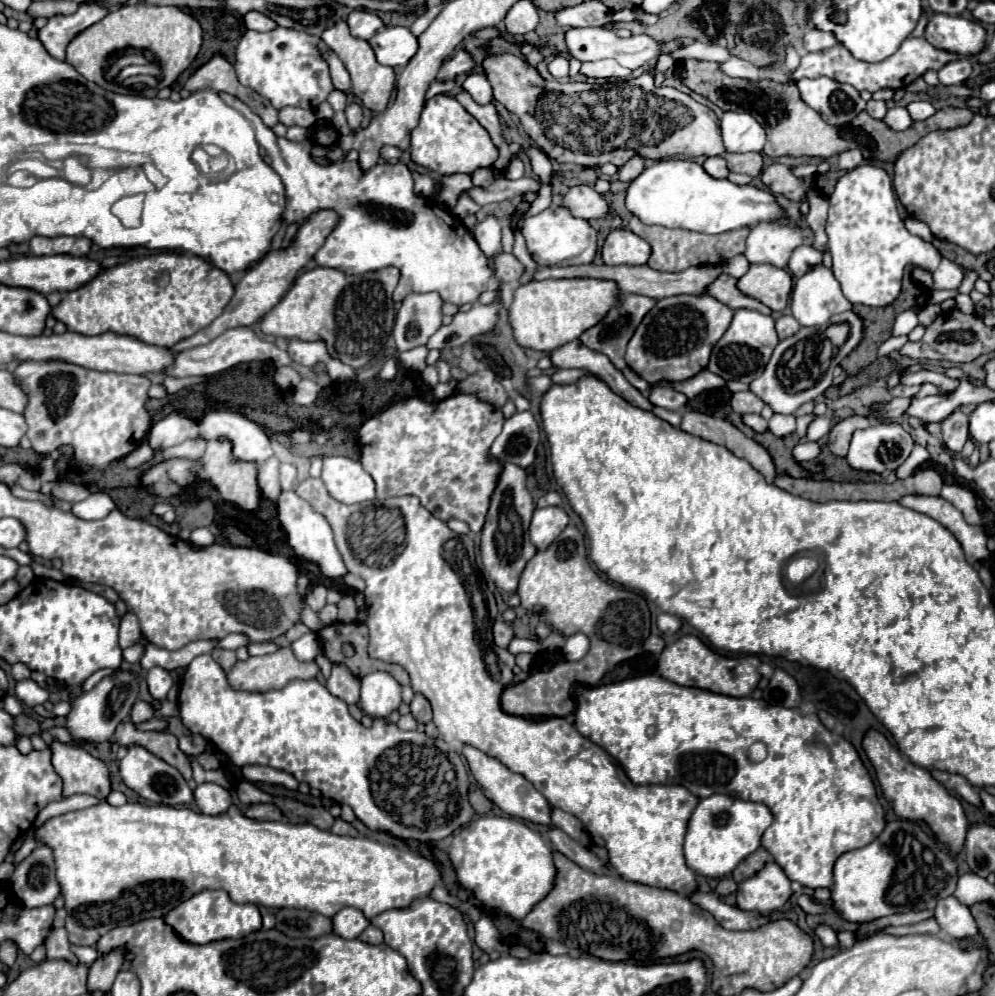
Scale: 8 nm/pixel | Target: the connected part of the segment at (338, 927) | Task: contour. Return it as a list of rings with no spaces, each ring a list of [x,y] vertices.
[[[341,908],[333,918],[333,932],[341,938],[357,938],[367,926],[369,926],[369,920],[363,916],[361,910],[357,908]]]

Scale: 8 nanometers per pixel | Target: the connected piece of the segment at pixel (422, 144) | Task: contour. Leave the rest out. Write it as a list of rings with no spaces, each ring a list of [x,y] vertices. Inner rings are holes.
[[[437,94],[425,102],[421,120],[411,132],[411,160],[431,170],[437,176],[449,176],[457,172],[475,172],[477,168],[489,168],[497,160],[499,152],[487,130],[449,94]]]

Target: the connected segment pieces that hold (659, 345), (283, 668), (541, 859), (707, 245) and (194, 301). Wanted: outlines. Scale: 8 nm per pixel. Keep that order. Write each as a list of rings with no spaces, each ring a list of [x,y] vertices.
[[[679,294],[661,298],[635,330],[627,346],[625,360],[633,372],[651,384],[659,380],[687,380],[707,366],[711,350],[729,328],[733,314],[733,308],[707,294]]]
[[[279,648],[273,654],[251,656],[247,662],[237,662],[233,670],[227,672],[229,684],[235,690],[249,692],[277,690],[295,678],[313,680],[317,674],[319,666],[313,660],[301,662],[291,648]]]
[[[481,816],[479,820],[469,822],[459,834],[455,834],[449,858],[463,888],[471,890],[485,906],[497,908],[515,920],[523,920],[523,916],[527,916],[527,912],[531,912],[531,908],[535,908],[535,904],[539,904],[539,900],[543,900],[543,896],[547,896],[547,892],[551,892],[555,886],[555,862],[551,844],[539,832],[509,816]]]
[[[635,216],[629,222],[629,230],[651,244],[653,252],[651,252],[651,258],[647,264],[653,270],[661,270],[661,272],[681,272],[681,270],[687,270],[689,266],[699,266],[699,264],[721,264],[723,260],[743,254],[745,238],[751,232],[749,228],[739,228],[739,230],[723,232],[717,236],[709,236],[709,234],[691,232],[691,230],[671,230],[671,228],[663,228],[663,226],[647,226]]]
[[[161,252],[157,256],[105,268],[81,288],[69,292],[59,306],[51,308],[51,316],[63,322],[71,332],[87,336],[117,332],[145,344],[169,348],[209,326],[223,314],[231,298],[233,284],[229,276],[211,266],[205,258]]]

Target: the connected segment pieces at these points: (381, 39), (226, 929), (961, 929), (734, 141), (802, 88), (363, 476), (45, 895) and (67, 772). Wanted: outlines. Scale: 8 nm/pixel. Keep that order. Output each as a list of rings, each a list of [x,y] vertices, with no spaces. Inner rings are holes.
[[[383,26],[369,40],[375,50],[377,62],[385,66],[405,66],[417,52],[417,38],[409,28],[403,26]]]
[[[223,890],[197,892],[195,896],[191,896],[191,900],[185,900],[183,904],[171,908],[171,912],[163,916],[163,920],[181,940],[191,944],[209,944],[223,938],[243,938],[261,928],[259,908],[255,904],[235,904]]]
[[[955,896],[943,898],[939,900],[939,904],[935,906],[935,918],[941,926],[941,930],[951,936],[953,940],[967,940],[967,938],[975,938],[979,934],[977,922],[969,910],[969,906],[961,904]]]
[[[725,112],[721,118],[721,130],[727,152],[762,152],[765,130],[757,124],[757,120],[751,114]]]
[[[827,76],[797,80],[797,88],[807,106],[817,110],[833,126],[849,124],[865,110],[865,100],[851,84],[839,84]]]
[[[325,456],[321,480],[329,494],[343,504],[357,504],[375,498],[373,478],[353,458]]]
[[[41,844],[23,862],[19,862],[9,886],[21,906],[35,908],[53,904],[61,888],[55,878],[55,858],[51,848]]]
[[[55,738],[49,744],[49,750],[53,770],[63,780],[63,798],[69,798],[79,792],[93,794],[101,800],[107,798],[107,794],[111,792],[109,770],[99,758],[93,758],[83,748],[63,744]]]

